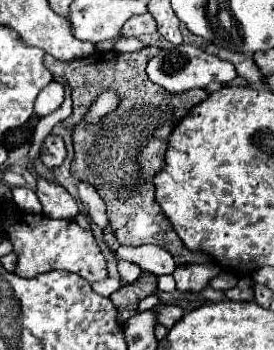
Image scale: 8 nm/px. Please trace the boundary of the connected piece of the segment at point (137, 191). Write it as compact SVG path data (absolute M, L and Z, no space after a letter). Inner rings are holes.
M146 47L136 53L116 53L116 51L96 51L90 57L74 61L58 61L52 55L44 57L44 65L50 73L62 75L72 87L74 111L72 121L78 125L90 103L100 91L114 89L122 97L120 107L100 123L96 129L74 129L74 161L72 175L78 181L92 183L108 209L108 221L120 245L160 245L176 261L176 265L206 263L208 255L188 251L180 237L172 231L172 225L160 211L154 199L152 177L164 165L164 151L168 145L168 135L180 123L180 119L198 103L202 103L208 93L204 89L192 89L188 93L168 93L156 87L146 75L146 65L152 55L158 55L160 47Z

